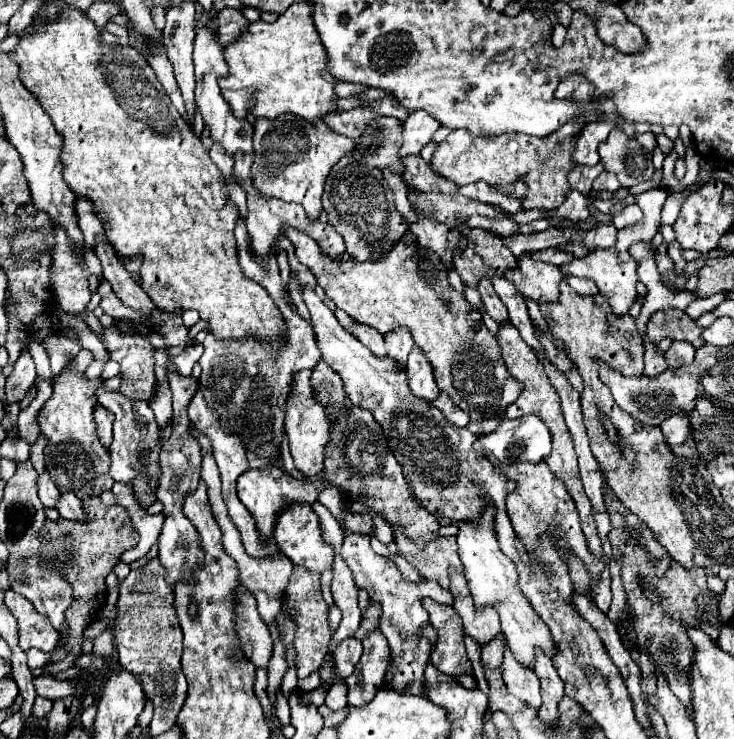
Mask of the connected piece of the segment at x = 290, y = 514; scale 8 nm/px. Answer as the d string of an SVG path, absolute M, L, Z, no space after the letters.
M291 502L291 506L285 506L279 512L279 518L275 520L275 538L277 538L281 552L297 566L321 572L325 568L331 568L333 564L333 548L323 540L321 530L319 530L319 520L311 504Z

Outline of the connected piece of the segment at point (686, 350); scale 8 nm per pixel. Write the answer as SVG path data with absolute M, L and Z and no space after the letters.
M673 342L665 352L669 368L679 368L683 364L691 364L695 358L695 348L689 342Z

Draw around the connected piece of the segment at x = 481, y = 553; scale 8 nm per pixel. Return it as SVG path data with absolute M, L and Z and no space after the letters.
M483 510L483 518L471 526L471 522L451 522L459 528L457 532L457 546L459 546L459 558L463 562L465 578L469 582L469 590L473 596L475 606L493 606L499 612L501 618L501 630L507 638L509 648L513 650L515 658L523 662L525 666L533 668L535 648L541 648L547 656L555 654L553 640L549 636L549 628L545 622L531 610L527 598L521 594L517 584L517 570L513 562L499 550L495 526L491 526L491 510Z

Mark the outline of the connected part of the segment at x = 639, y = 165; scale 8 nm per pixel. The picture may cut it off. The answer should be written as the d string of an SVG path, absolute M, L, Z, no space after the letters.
M619 126L609 132L603 144L599 144L599 156L605 170L613 172L625 188L653 178L655 168L651 164L651 152L635 138L629 138Z

